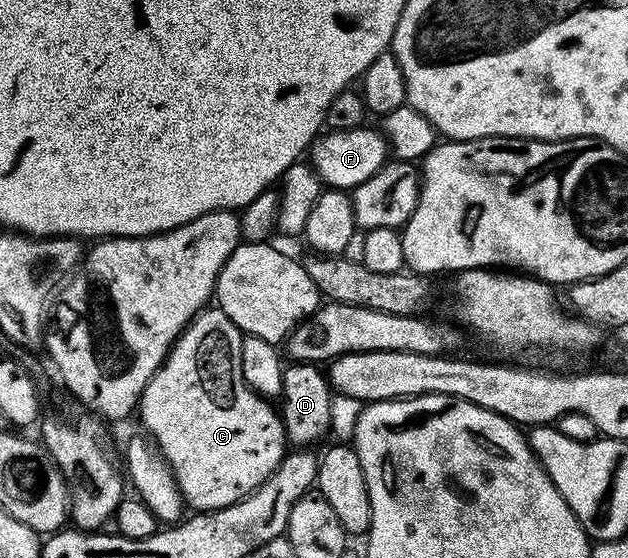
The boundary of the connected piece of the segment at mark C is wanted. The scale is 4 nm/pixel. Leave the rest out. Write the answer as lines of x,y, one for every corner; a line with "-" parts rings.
206,309
200,311
197,316
189,322
189,326
182,331
181,336
169,351
169,356
162,363
161,368
151,377
151,381
146,385
145,392
141,394
139,404
139,416
141,415
141,423
149,430
148,438
155,444
156,450
160,457
164,459
166,465
169,466
173,474
174,481
181,491
184,502
188,504
194,512
214,511
215,509
223,509
227,505
237,503
246,495
256,491
257,487
267,481
267,477
271,477
271,473
275,473
275,469
285,460
287,454
287,440
285,438
285,426
281,420
278,408
274,406
270,400
262,397
253,388
245,384
243,377
243,369
241,368
241,340
243,338
242,331
237,328
231,321
231,317
227,317
227,313
223,313
220,309

